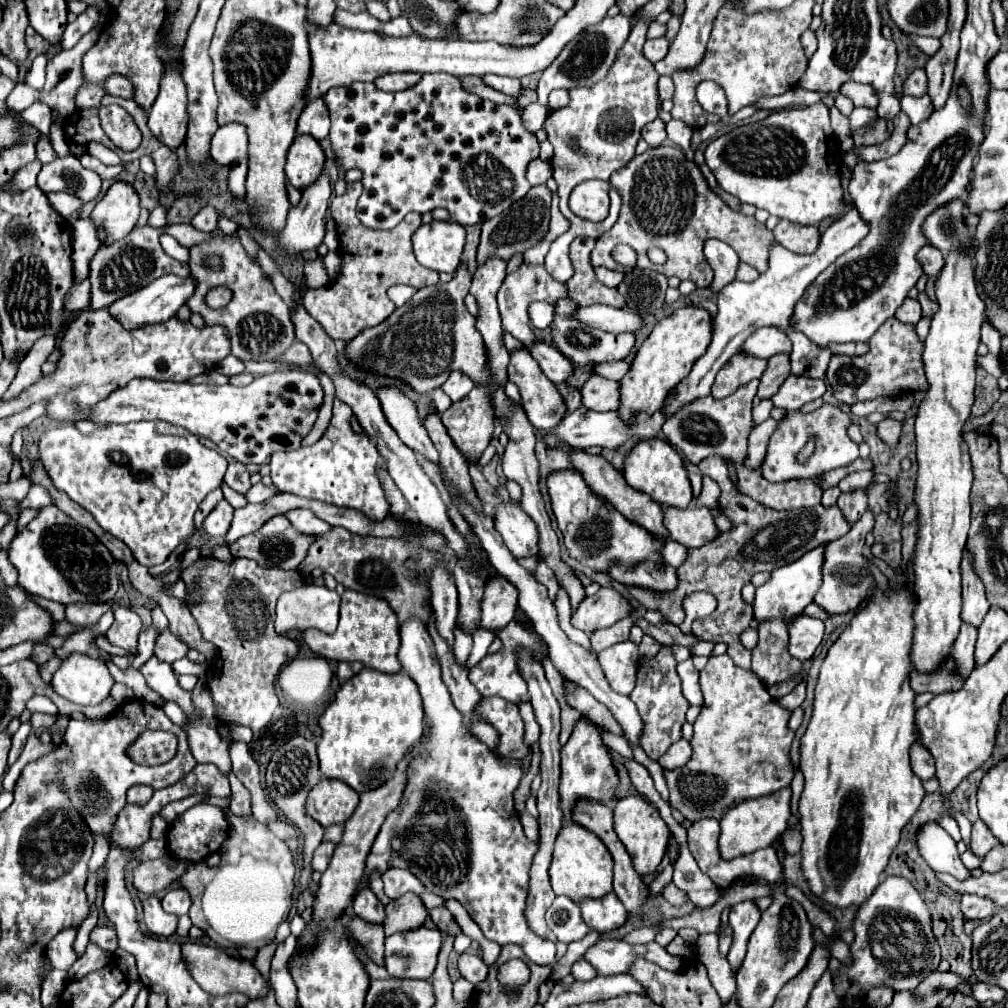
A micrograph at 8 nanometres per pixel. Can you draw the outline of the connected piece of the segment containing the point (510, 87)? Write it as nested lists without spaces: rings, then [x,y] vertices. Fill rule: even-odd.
[[[488,74],[488,76],[484,76],[482,80],[484,80],[488,86],[492,86],[494,90],[500,90],[500,92],[504,92],[504,94],[508,94],[508,96],[518,98],[518,96],[522,94],[522,82],[516,80],[516,78],[506,78],[506,76],[492,76],[492,74]]]

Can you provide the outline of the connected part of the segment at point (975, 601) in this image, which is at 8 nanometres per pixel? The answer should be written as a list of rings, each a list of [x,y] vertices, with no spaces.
[[[968,548],[964,550],[964,558],[962,558],[962,598],[964,598],[962,620],[980,626],[990,604],[986,600],[984,584],[974,572],[974,556]]]

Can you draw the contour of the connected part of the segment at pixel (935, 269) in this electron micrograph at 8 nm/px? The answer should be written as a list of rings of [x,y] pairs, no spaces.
[[[928,244],[928,246],[924,246],[920,250],[918,260],[920,260],[922,268],[924,268],[924,274],[928,274],[928,276],[936,276],[944,266],[944,254],[932,244]]]

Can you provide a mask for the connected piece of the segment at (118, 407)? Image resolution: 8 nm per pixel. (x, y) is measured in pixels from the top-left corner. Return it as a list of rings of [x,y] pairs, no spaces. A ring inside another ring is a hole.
[[[284,370],[258,376],[252,384],[238,388],[232,384],[210,386],[210,384],[190,384],[190,382],[158,382],[148,378],[134,378],[126,386],[114,390],[108,398],[92,406],[90,422],[94,424],[126,424],[134,420],[164,420],[176,426],[184,426],[188,432],[212,440],[222,452],[230,454],[234,460],[246,466],[260,466],[278,450],[300,448],[302,438],[312,430],[318,410],[322,406],[324,392],[318,378],[306,370]]]

